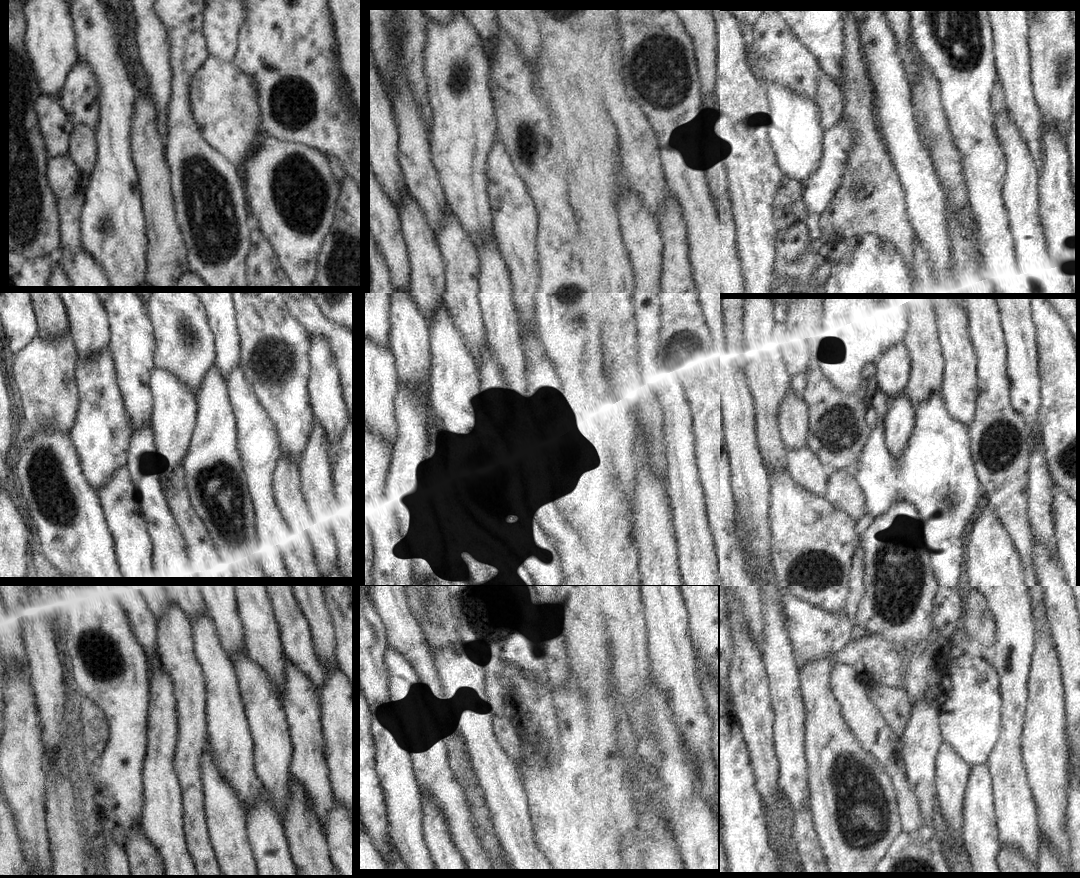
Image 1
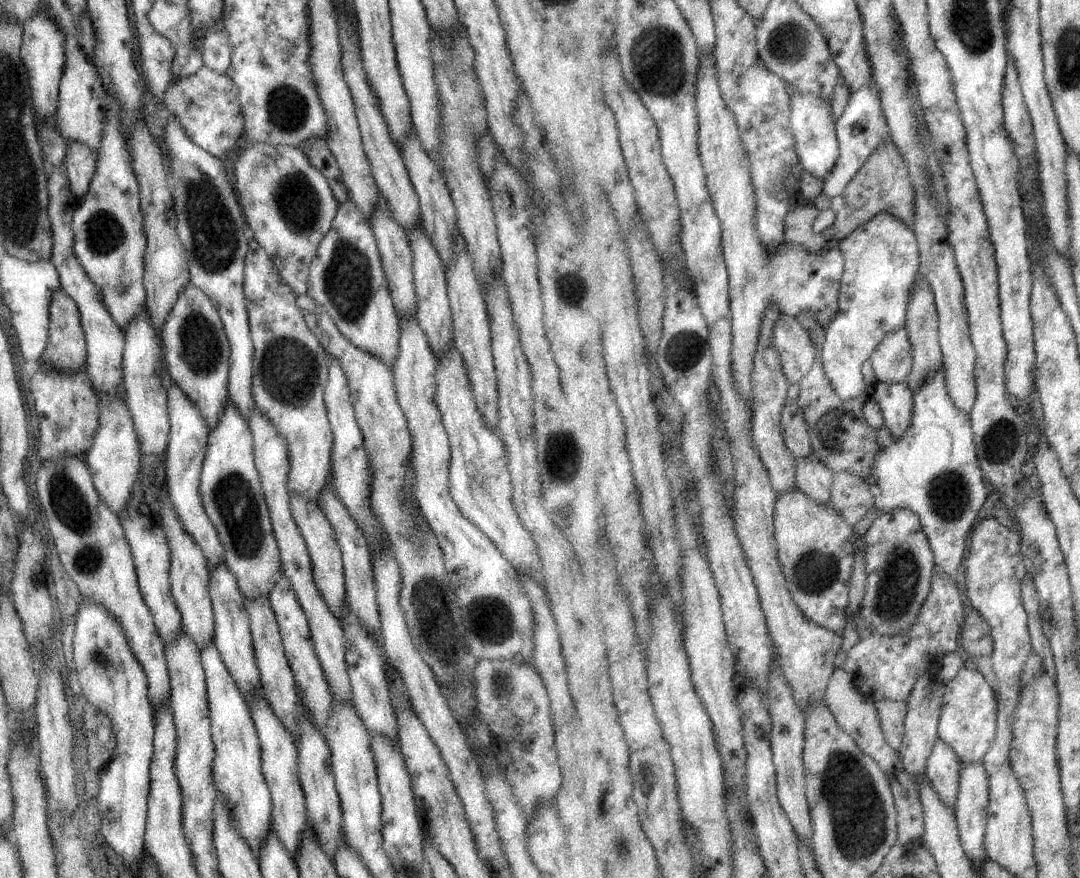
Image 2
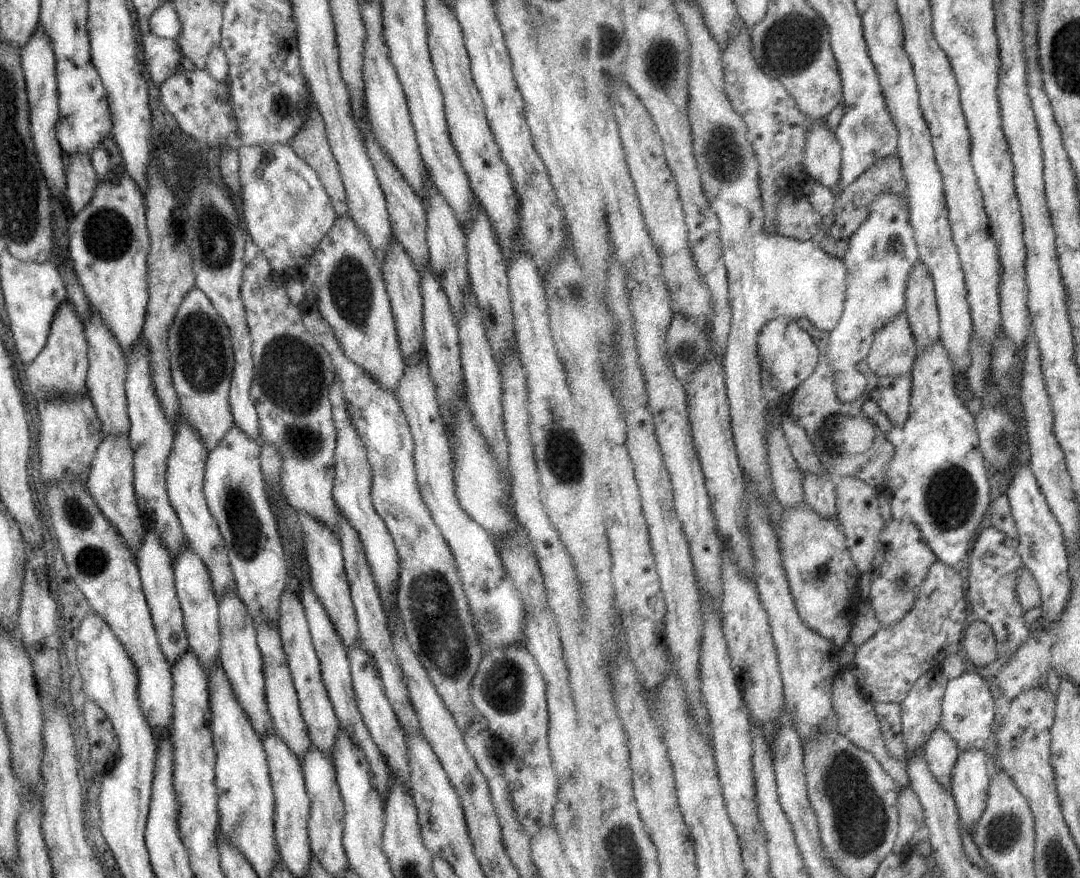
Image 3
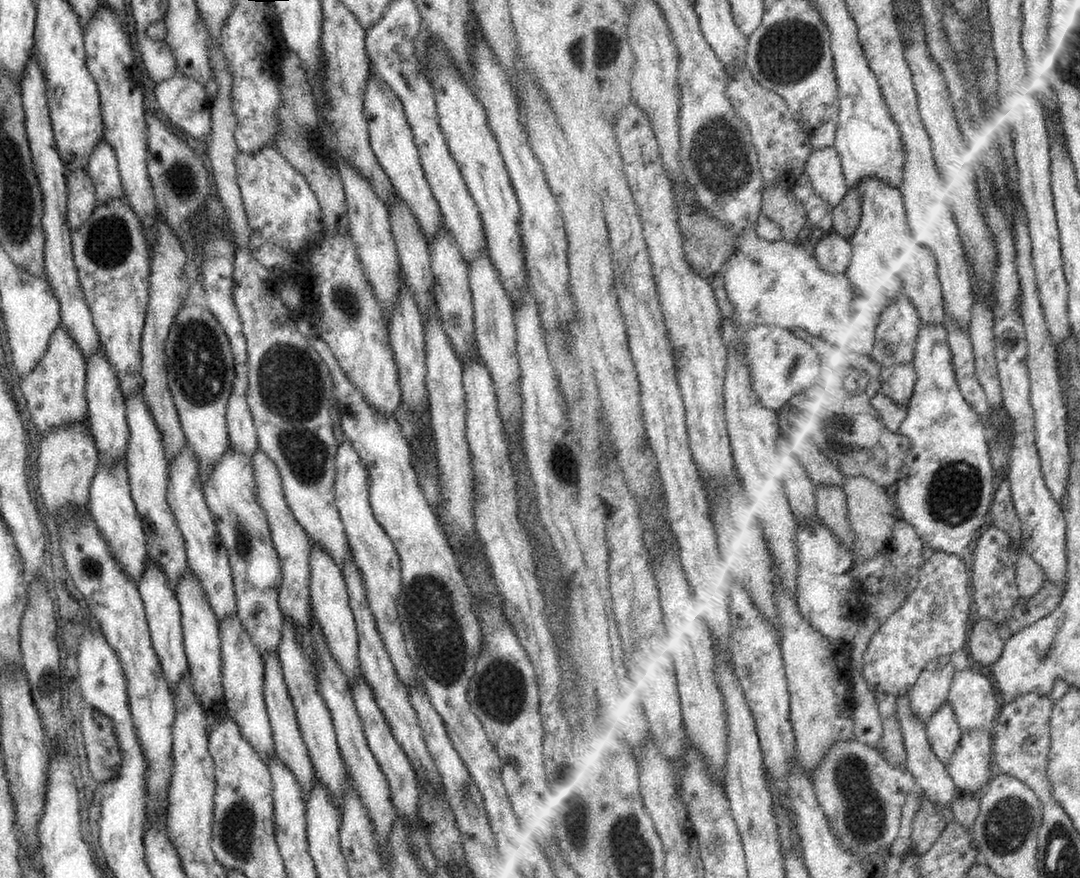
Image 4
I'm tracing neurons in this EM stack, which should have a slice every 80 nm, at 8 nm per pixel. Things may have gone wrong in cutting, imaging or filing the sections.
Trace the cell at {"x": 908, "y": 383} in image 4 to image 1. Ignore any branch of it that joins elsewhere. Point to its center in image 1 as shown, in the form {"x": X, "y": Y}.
{"x": 901, "y": 420}

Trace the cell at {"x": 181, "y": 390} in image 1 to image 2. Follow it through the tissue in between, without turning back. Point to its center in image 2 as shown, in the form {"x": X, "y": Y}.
{"x": 186, "y": 448}

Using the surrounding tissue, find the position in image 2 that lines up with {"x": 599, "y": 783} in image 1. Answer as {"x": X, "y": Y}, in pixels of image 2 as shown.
{"x": 596, "y": 794}

